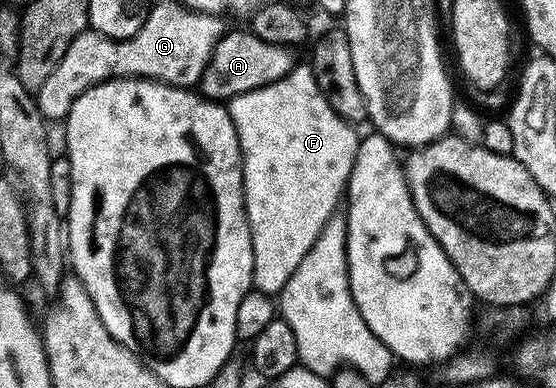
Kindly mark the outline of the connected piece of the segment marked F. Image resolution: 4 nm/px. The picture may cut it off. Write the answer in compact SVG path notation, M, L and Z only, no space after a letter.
M295 65L280 81L240 93L229 100L228 110L242 150L242 190L246 193L246 216L254 250L253 290L277 296L296 272L304 255L312 249L332 213L340 207L360 138L355 124L341 119L328 105L309 66Z

